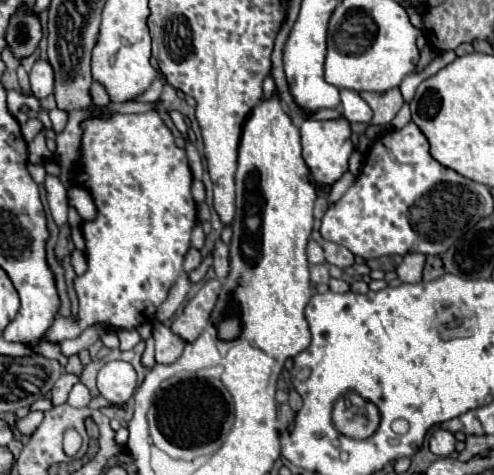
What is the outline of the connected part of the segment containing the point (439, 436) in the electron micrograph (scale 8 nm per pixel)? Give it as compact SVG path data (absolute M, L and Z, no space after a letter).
M436 429L430 437L430 451L438 457L448 457L454 453L454 445L456 445L456 439L450 431L444 431L444 429Z

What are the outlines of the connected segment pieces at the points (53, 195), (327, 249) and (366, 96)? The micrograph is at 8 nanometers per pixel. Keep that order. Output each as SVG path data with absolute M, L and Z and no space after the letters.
M46 175L44 185L46 185L46 197L48 197L52 219L58 227L62 227L62 225L66 225L66 211L68 211L66 187L62 185L62 181L58 177L52 177L52 175Z
M322 241L322 247L324 247L324 255L326 255L326 261L330 265L336 265L340 269L346 269L350 265L354 265L356 257L342 245L338 243L332 243L332 241Z
M390 89L384 93L360 93L360 97L370 105L370 109L374 111L374 119L372 125L388 125L394 115L400 111L404 99L400 89Z

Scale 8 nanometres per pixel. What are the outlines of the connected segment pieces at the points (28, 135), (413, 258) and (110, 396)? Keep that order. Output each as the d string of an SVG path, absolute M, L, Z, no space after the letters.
M28 119L24 125L22 125L22 135L26 141L32 141L34 135L42 129L42 123L38 119Z
M410 253L404 257L404 261L398 265L396 271L404 281L416 283L422 279L422 267L424 267L424 257L418 253Z
M110 361L98 373L98 391L110 403L126 403L136 391L136 371L126 361Z

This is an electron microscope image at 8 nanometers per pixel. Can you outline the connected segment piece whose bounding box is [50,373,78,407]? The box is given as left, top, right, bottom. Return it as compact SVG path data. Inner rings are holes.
M62 373L62 377L56 381L56 385L52 387L52 405L58 407L62 403L66 403L68 399L68 393L72 389L72 385L78 383L78 375L68 375L68 373Z

